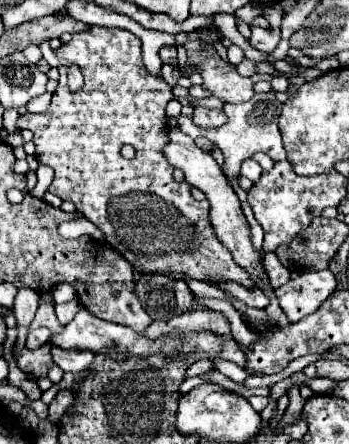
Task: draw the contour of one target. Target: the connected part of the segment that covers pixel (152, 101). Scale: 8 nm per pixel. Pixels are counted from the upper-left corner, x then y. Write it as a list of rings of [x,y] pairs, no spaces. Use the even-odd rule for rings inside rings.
[[[96,27],[74,33],[72,41],[56,51],[62,61],[58,89],[52,95],[52,105],[44,113],[20,115],[16,127],[34,133],[36,157],[40,165],[54,169],[54,179],[48,187],[50,193],[62,201],[72,201],[76,211],[90,219],[106,237],[106,243],[118,251],[138,273],[184,273],[194,279],[224,279],[252,287],[250,275],[232,263],[230,251],[216,239],[208,221],[208,201],[196,201],[186,181],[172,177],[174,167],[164,159],[164,143],[168,143],[168,117],[166,105],[172,99],[172,87],[158,75],[150,75],[142,61],[140,39],[126,29]],[[78,65],[86,85],[80,93],[70,93],[66,87],[66,69]],[[132,145],[136,155],[124,159],[120,149]]]

